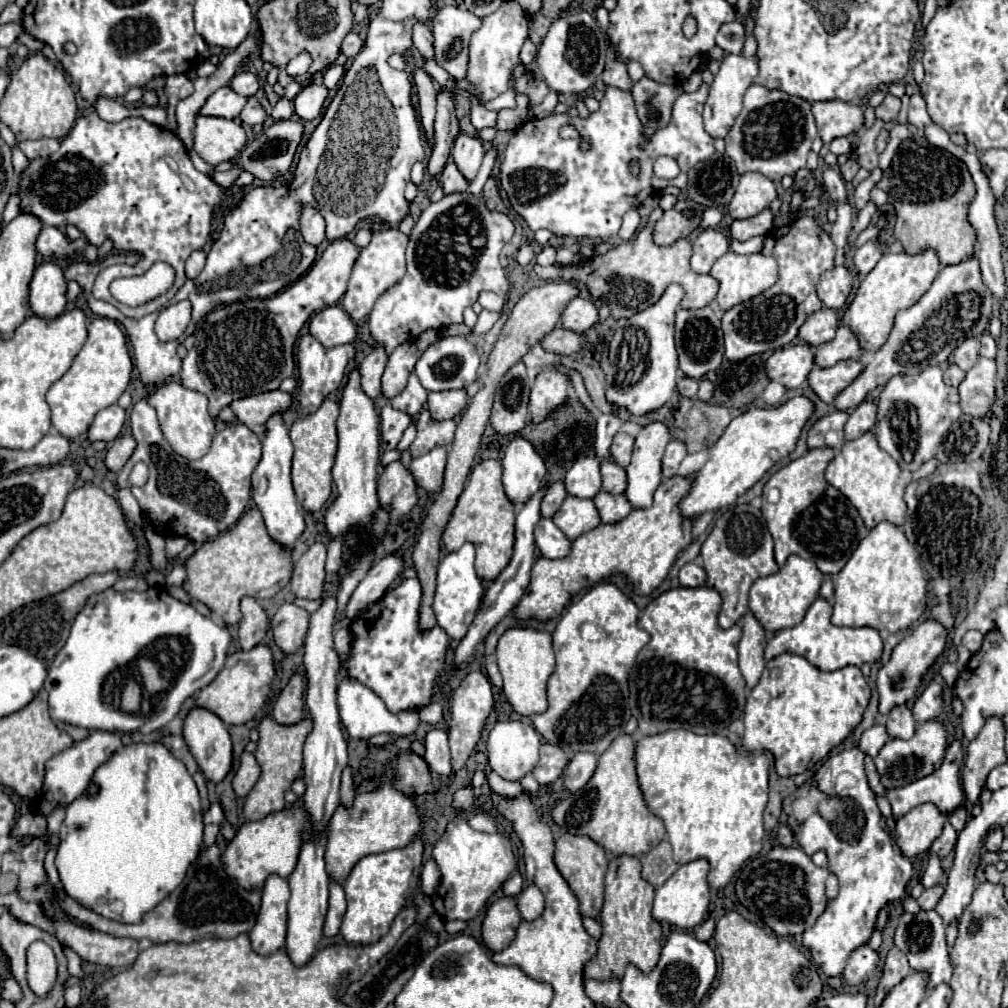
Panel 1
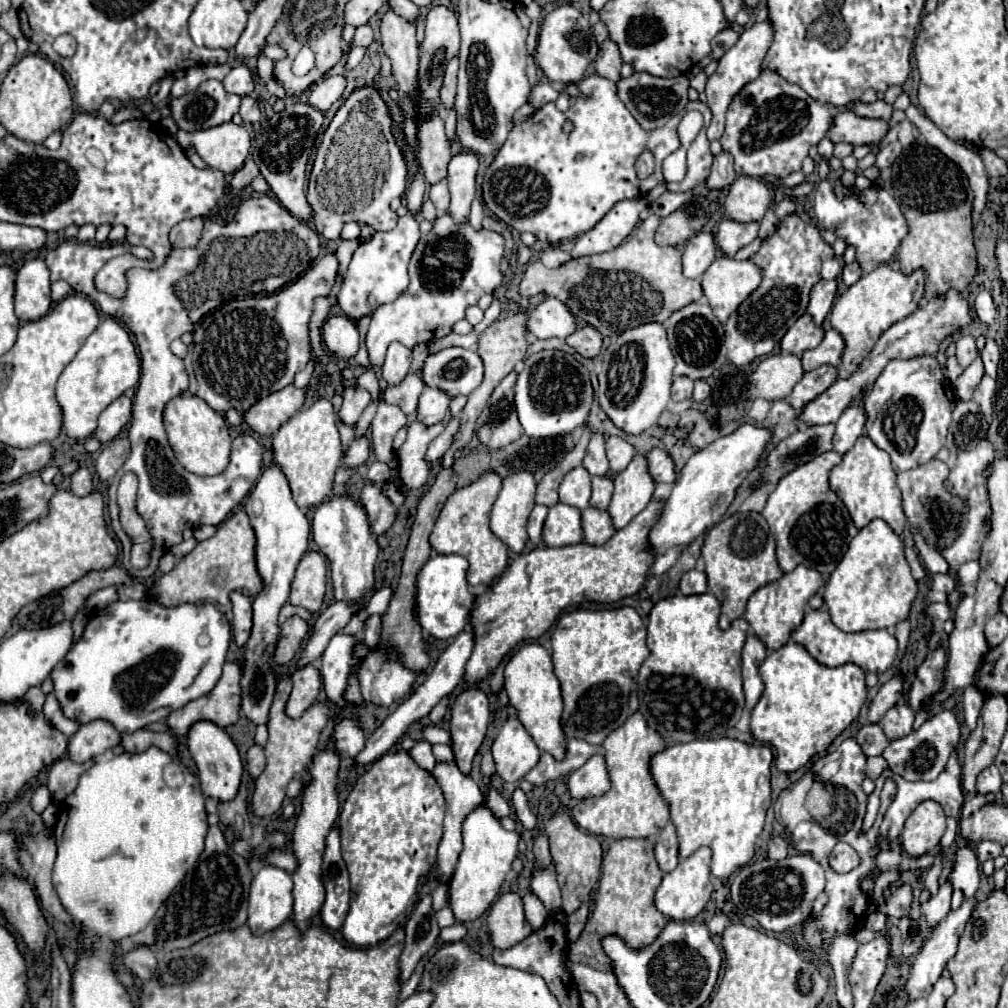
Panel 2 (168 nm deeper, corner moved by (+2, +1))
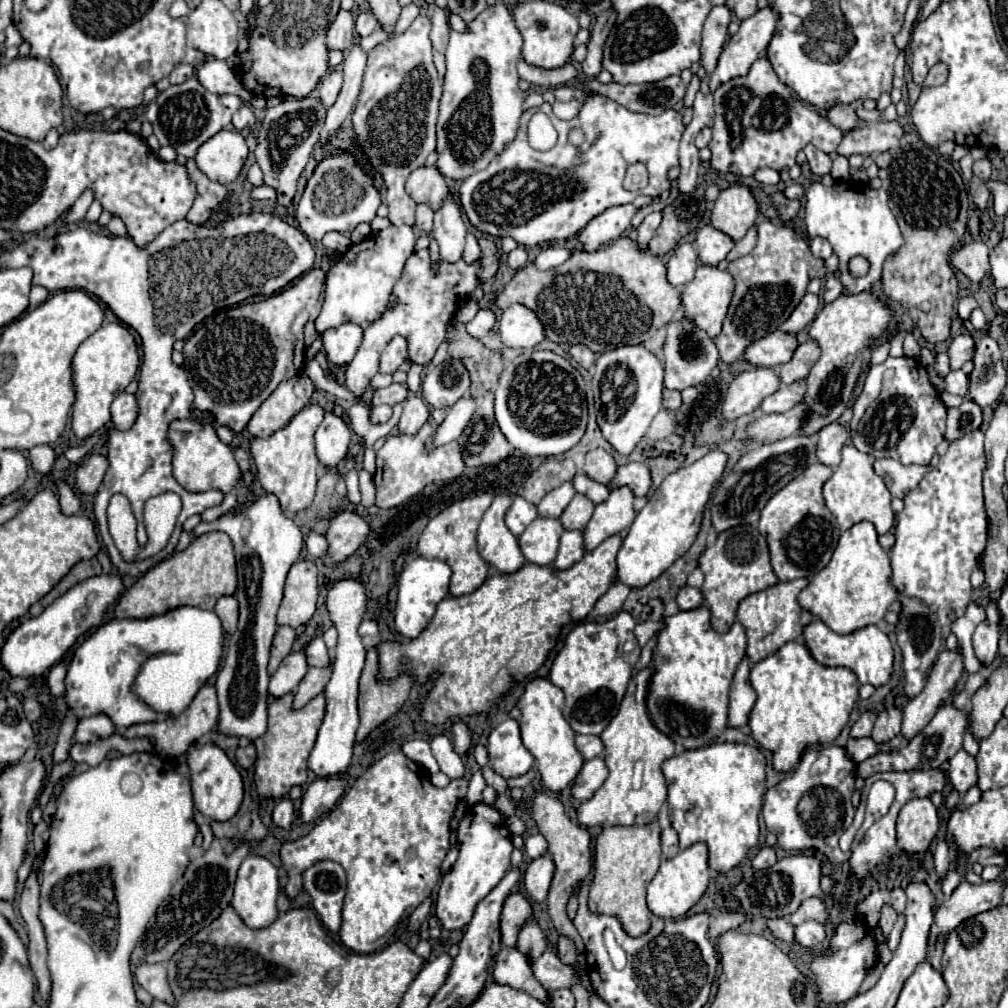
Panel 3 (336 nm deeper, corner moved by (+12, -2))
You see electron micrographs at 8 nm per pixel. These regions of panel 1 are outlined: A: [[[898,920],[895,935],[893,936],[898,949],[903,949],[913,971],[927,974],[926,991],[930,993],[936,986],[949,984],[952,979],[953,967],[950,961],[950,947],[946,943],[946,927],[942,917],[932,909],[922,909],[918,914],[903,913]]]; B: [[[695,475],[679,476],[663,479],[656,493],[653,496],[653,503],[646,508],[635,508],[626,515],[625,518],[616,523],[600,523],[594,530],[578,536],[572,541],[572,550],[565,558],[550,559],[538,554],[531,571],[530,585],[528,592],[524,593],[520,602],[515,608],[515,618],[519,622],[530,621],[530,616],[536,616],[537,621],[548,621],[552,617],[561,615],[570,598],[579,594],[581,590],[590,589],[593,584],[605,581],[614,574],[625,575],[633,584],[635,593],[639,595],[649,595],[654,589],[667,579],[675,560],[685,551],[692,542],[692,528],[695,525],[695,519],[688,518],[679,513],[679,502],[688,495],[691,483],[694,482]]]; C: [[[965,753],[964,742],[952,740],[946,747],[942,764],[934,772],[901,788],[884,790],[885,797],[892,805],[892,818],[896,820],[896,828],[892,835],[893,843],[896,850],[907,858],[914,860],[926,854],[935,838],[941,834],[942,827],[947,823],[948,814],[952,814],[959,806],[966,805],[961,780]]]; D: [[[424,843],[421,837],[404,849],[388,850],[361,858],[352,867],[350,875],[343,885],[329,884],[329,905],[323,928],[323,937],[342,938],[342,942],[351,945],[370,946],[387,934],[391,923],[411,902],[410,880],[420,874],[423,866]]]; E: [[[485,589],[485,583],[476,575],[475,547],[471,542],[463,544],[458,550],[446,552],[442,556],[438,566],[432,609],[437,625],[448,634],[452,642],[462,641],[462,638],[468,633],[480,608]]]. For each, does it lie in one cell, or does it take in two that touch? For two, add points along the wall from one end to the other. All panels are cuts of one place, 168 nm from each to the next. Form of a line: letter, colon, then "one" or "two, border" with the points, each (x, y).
A: one
B: one
C: two, border (946, 816), (933, 803), (925, 802), (919, 803), (895, 819)
D: two, border (343, 885), (346, 908), (341, 919), (339, 935)
E: one

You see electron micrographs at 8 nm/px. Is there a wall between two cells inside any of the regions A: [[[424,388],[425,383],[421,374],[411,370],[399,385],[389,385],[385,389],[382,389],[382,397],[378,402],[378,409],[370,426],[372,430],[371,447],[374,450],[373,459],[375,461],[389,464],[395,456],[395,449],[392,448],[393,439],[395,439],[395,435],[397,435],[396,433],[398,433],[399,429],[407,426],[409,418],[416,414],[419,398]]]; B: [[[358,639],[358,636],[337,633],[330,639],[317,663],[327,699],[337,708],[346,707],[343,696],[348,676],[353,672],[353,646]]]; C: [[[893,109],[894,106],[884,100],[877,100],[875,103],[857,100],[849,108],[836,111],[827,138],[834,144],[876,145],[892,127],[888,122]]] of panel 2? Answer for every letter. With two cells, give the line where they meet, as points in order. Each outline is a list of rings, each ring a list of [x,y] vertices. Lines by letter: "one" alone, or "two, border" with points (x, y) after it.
A: two, border (381, 399), (396, 404), (409, 417)
B: one
C: two, border (850, 107), (858, 116), (881, 118), (888, 121)

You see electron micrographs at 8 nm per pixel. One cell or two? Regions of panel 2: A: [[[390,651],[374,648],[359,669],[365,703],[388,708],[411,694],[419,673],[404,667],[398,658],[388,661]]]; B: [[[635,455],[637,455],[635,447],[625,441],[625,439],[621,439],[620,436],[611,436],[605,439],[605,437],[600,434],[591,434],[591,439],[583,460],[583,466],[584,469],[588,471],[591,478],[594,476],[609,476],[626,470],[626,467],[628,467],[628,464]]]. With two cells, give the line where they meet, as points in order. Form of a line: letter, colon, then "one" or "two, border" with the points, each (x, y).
A: one
B: two, border (606, 439), (604, 448), (610, 474)

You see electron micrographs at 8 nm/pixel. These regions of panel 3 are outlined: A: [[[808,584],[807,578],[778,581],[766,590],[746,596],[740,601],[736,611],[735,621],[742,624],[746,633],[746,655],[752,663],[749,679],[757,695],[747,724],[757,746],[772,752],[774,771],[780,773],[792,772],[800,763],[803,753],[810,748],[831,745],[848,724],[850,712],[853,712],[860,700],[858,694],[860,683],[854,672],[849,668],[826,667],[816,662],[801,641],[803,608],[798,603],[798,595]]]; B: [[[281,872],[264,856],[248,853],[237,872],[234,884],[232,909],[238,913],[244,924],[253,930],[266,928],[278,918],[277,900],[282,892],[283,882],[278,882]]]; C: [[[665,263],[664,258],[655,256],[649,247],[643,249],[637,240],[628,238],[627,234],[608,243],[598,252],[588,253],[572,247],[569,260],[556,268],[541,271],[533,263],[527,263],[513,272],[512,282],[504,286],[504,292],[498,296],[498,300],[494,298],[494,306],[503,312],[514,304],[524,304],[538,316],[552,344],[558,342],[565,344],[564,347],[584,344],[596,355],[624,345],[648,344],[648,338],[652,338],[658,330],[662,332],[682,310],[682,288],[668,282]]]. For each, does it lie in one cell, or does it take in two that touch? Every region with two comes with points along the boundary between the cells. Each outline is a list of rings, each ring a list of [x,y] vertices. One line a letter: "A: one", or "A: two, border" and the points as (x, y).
A: two, border (800, 639), (784, 643), (772, 653), (752, 664)
B: one
C: one

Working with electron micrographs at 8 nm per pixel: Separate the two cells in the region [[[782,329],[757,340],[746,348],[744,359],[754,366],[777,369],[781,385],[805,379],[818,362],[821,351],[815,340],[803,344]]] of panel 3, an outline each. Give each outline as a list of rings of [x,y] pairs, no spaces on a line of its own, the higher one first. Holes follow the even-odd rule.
[[[782,329],[757,340],[746,348],[744,359],[754,366],[778,369],[793,356],[799,342],[795,335],[790,335]]]
[[[809,339],[803,344],[800,343],[791,359],[777,369],[781,385],[792,384],[796,380],[805,379],[810,373],[810,369],[818,362],[820,355],[821,351],[815,340]]]

